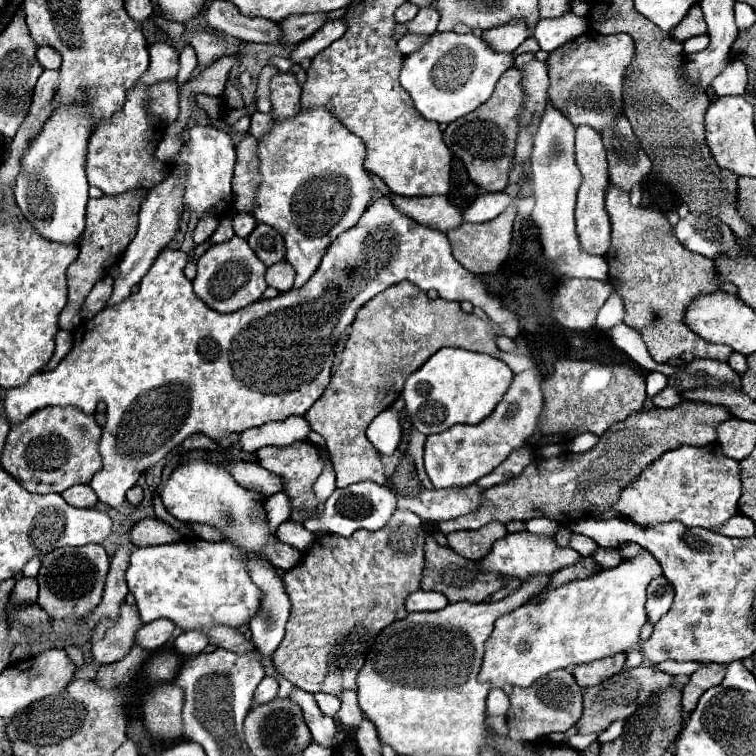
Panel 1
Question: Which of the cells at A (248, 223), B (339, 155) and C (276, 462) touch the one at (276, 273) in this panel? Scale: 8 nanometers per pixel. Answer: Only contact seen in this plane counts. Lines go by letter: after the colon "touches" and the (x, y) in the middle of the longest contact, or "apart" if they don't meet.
A: apart
B: touches (294, 270)
C: apart

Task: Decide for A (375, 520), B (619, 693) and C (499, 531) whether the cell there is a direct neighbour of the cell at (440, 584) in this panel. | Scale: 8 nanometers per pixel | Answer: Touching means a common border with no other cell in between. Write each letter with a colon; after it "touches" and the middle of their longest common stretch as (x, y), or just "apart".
A: apart
B: apart
C: touches (461, 554)

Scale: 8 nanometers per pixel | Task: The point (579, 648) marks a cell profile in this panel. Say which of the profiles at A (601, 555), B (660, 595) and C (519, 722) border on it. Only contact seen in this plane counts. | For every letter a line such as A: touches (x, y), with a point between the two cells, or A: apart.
A: touches (612, 567)
B: touches (646, 597)
C: touches (542, 676)

